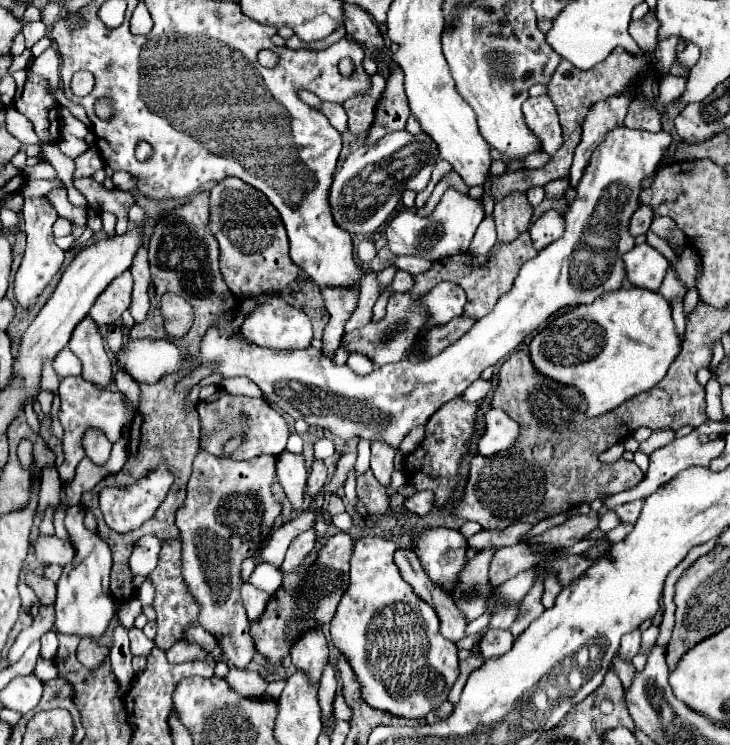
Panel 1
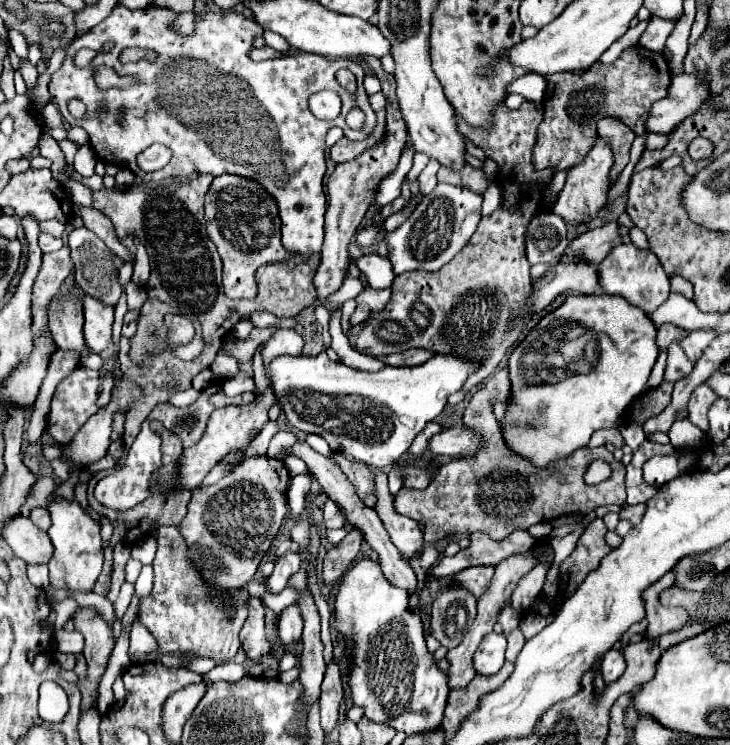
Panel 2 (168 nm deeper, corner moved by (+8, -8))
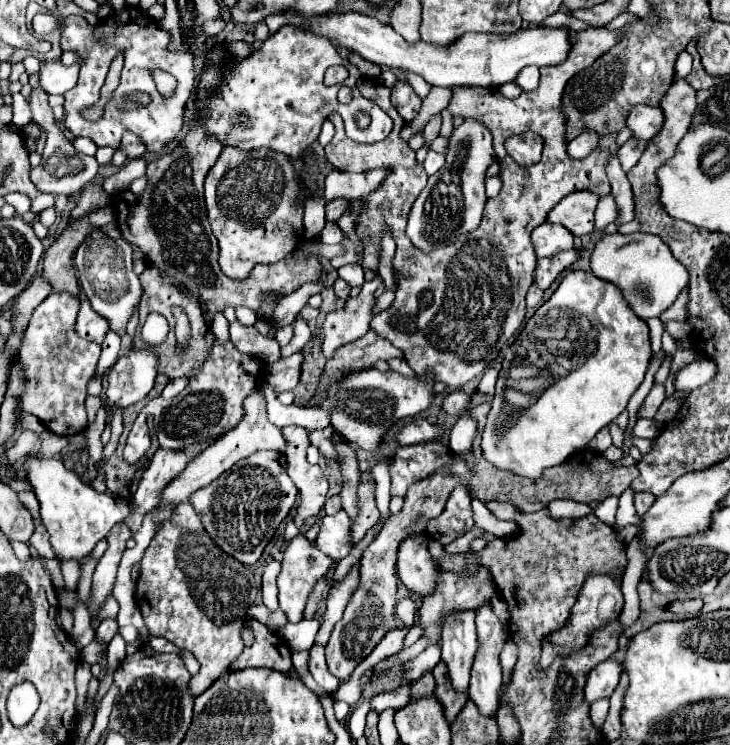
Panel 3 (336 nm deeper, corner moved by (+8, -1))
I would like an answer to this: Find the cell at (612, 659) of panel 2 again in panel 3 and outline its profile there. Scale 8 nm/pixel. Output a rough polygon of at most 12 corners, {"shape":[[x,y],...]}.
{"shape":[[599,663],[587,677],[585,701],[611,697],[621,663]]}

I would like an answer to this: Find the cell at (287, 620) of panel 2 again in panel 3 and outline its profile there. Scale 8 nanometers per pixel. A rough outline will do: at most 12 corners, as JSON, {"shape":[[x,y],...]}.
{"shape":[[305,537],[285,549],[277,577],[279,605],[303,619],[315,581],[333,559]]}

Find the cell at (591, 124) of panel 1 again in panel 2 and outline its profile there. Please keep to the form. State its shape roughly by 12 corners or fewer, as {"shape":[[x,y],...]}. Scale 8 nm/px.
{"shape":[[611,144],[569,168],[553,212],[583,224],[605,206]]}

